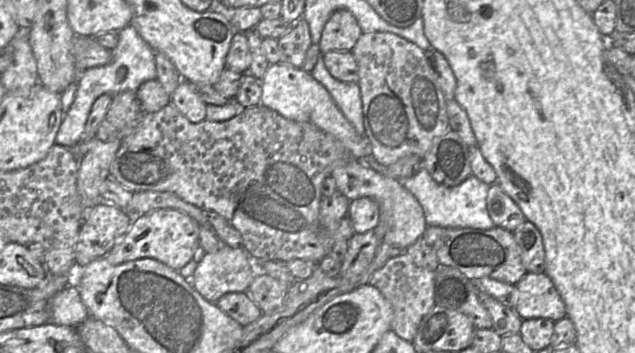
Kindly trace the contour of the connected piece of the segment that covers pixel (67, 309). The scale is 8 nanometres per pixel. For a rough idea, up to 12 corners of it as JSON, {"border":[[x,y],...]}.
{"border":[[76,287],[52,299],[50,322],[77,327],[90,316]]}

